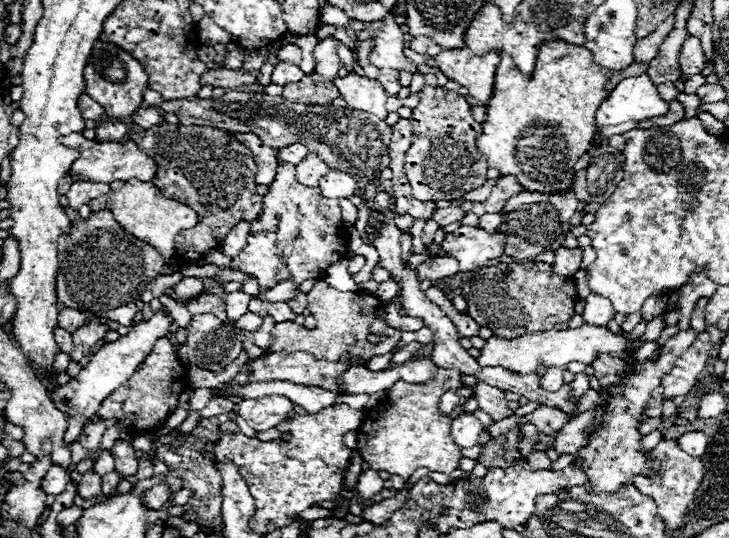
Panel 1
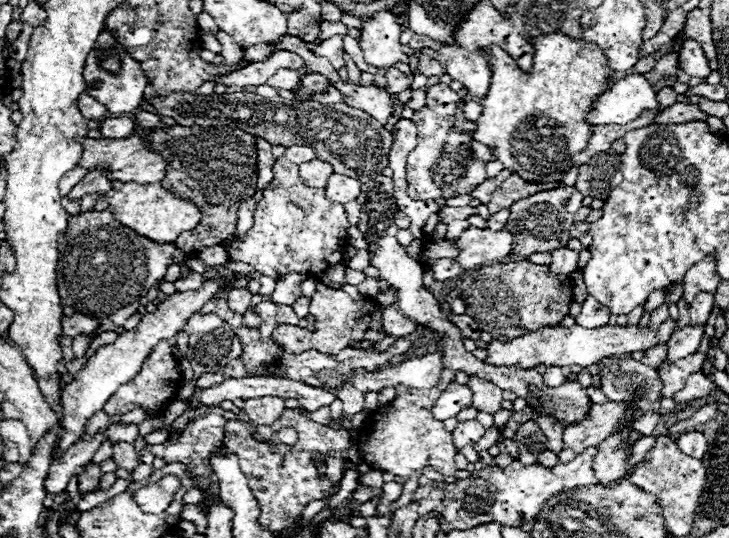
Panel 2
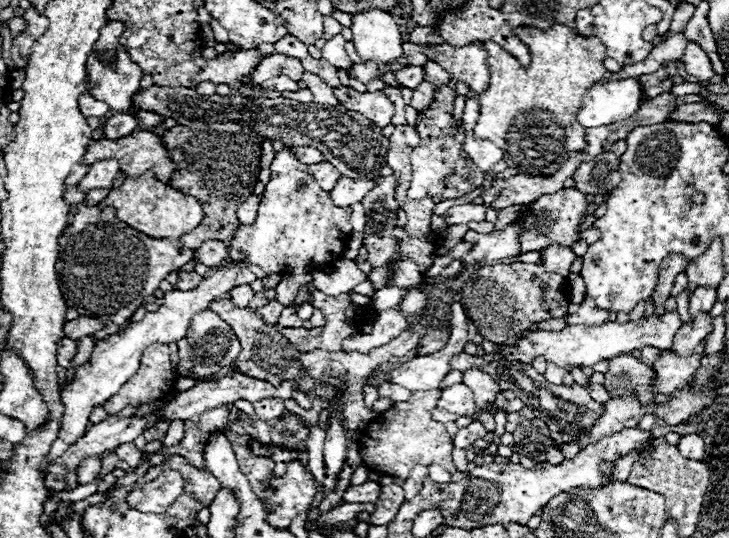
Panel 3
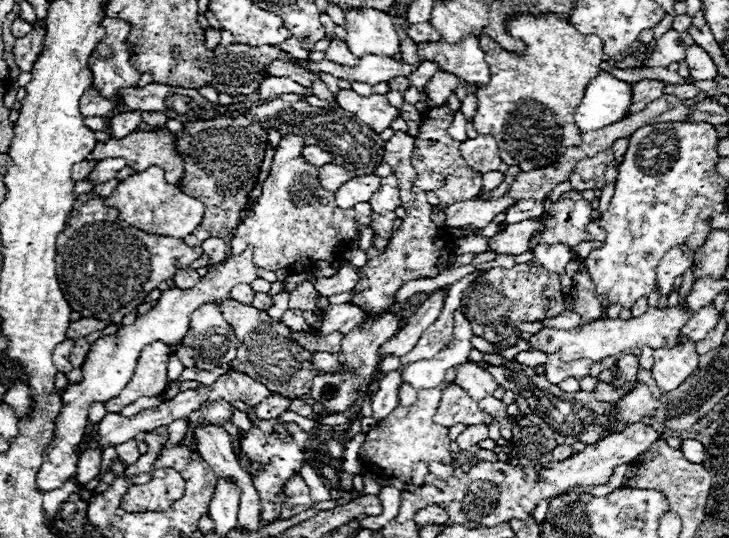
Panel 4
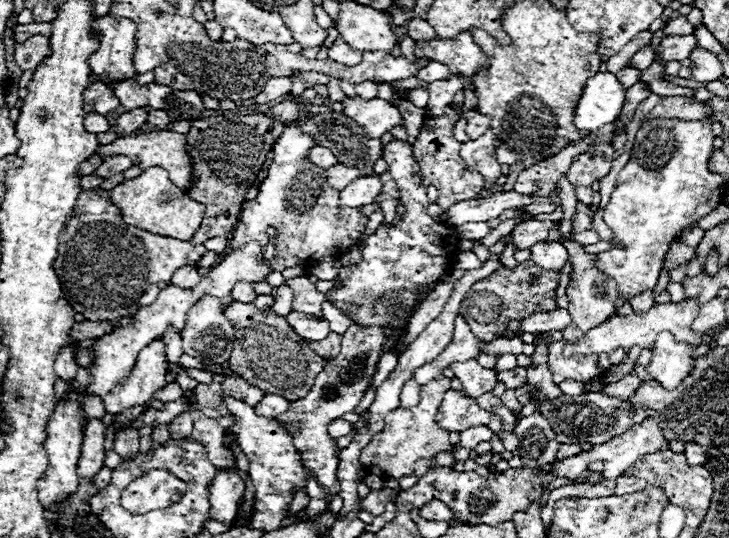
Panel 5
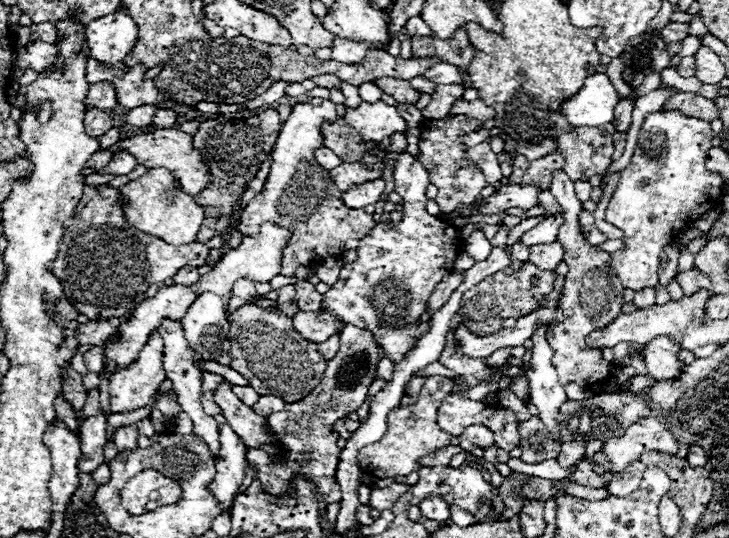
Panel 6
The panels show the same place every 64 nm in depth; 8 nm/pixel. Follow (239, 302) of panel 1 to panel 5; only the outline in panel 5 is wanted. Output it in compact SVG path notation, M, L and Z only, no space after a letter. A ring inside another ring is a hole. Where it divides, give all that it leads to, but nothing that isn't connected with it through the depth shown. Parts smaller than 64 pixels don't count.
M238 282L236 284L236 288L232 288L232 300L236 300L236 302L244 302L244 304L248 304L248 302L252 302L254 298L256 298L256 292L254 292L254 288L252 288L252 284L250 282Z

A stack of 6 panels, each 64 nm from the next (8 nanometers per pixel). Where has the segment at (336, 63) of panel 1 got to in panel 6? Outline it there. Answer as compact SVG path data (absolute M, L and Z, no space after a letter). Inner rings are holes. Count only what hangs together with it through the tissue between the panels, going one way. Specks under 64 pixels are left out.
M336 38L332 44L332 58L338 62L362 62L366 56L368 46L360 44L360 42L352 42L352 40L344 40L344 38Z

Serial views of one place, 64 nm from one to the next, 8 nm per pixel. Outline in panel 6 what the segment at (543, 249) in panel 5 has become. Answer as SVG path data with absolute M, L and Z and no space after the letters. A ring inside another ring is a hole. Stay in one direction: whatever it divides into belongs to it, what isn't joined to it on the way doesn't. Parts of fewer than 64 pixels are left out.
M552 242L552 246L532 246L530 262L534 262L540 270L556 270L556 266L564 258L564 248L560 242Z

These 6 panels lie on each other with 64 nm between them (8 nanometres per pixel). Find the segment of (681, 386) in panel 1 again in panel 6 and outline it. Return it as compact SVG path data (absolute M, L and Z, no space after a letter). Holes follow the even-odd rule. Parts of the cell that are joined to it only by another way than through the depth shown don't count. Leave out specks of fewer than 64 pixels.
M656 336L646 348L644 348L644 364L648 370L648 376L652 376L658 382L666 382L666 380L674 380L680 378L680 374L684 372L684 366L678 360L678 352L682 348L676 346L676 342L672 342L670 338L664 336Z

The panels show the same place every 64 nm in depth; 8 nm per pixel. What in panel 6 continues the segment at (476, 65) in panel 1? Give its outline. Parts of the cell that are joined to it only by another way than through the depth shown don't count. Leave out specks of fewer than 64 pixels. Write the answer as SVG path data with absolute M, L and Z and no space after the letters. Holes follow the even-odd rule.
M464 28L456 30L452 38L438 40L430 36L412 36L412 56L414 58L440 58L442 62L448 62L452 66L468 70L472 58L474 58L474 46L468 42L468 34Z

